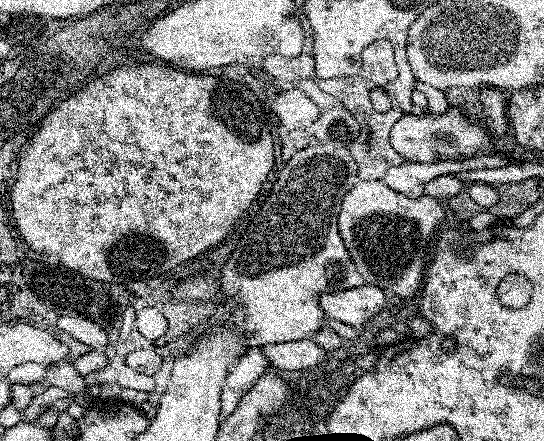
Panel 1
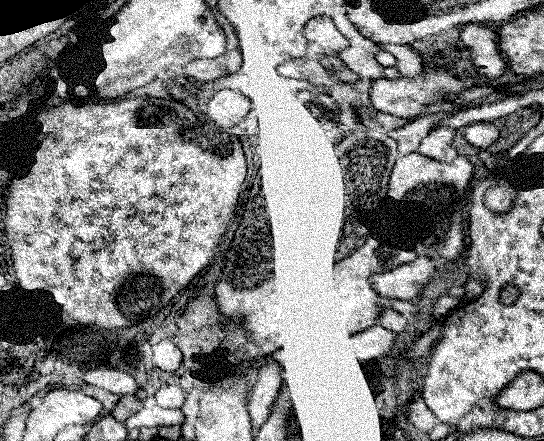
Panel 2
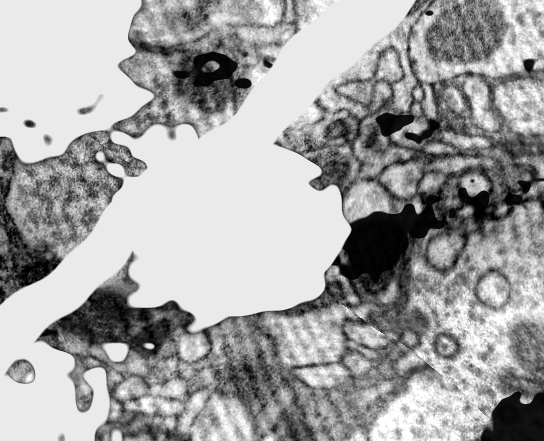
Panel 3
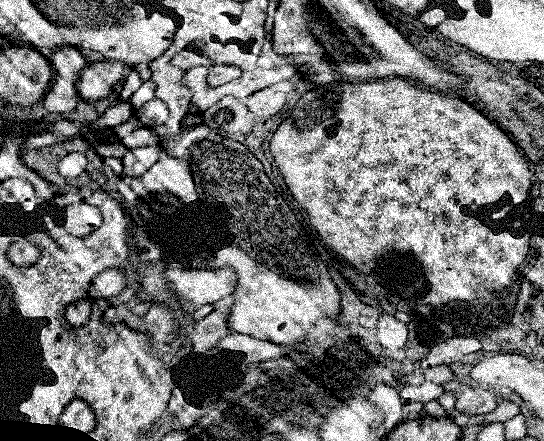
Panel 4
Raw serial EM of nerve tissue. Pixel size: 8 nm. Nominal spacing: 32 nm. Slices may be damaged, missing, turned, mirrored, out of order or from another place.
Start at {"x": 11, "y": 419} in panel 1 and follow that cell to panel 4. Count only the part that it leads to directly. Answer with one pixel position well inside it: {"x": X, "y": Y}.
{"x": 514, "y": 428}

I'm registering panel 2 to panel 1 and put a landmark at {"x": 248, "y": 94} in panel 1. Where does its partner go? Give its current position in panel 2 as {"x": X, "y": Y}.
{"x": 179, "y": 105}

